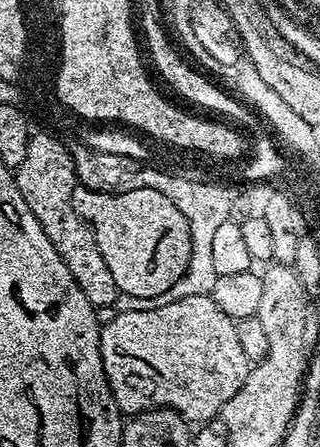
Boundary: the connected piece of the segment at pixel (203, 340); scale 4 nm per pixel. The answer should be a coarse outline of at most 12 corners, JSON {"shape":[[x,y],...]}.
{"shape":[[211,295],[101,327],[126,416],[217,416],[252,363]]}

